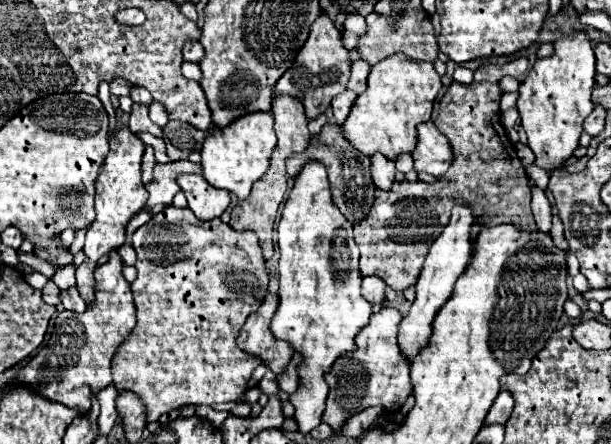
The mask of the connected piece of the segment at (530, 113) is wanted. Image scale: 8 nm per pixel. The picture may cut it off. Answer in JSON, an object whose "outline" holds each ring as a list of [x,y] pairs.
{"outline":[[[573,33],[553,43],[555,55],[537,59],[519,87],[517,109],[527,133],[527,147],[535,153],[535,165],[547,173],[557,171],[579,147],[583,121],[593,111],[591,91],[595,85],[595,55],[587,33]]]}

